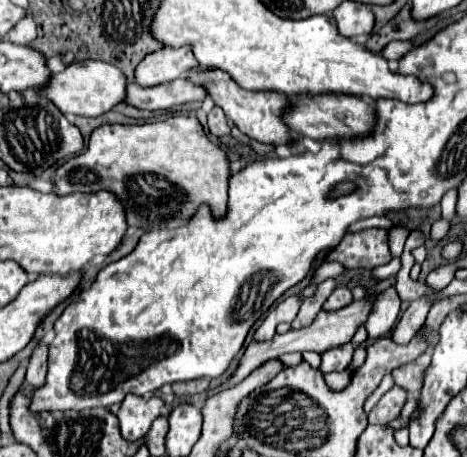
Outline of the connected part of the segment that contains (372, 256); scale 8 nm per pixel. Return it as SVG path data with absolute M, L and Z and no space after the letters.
M363 229L345 235L341 243L325 257L325 261L337 261L349 269L373 269L391 261L389 231L387 229Z

